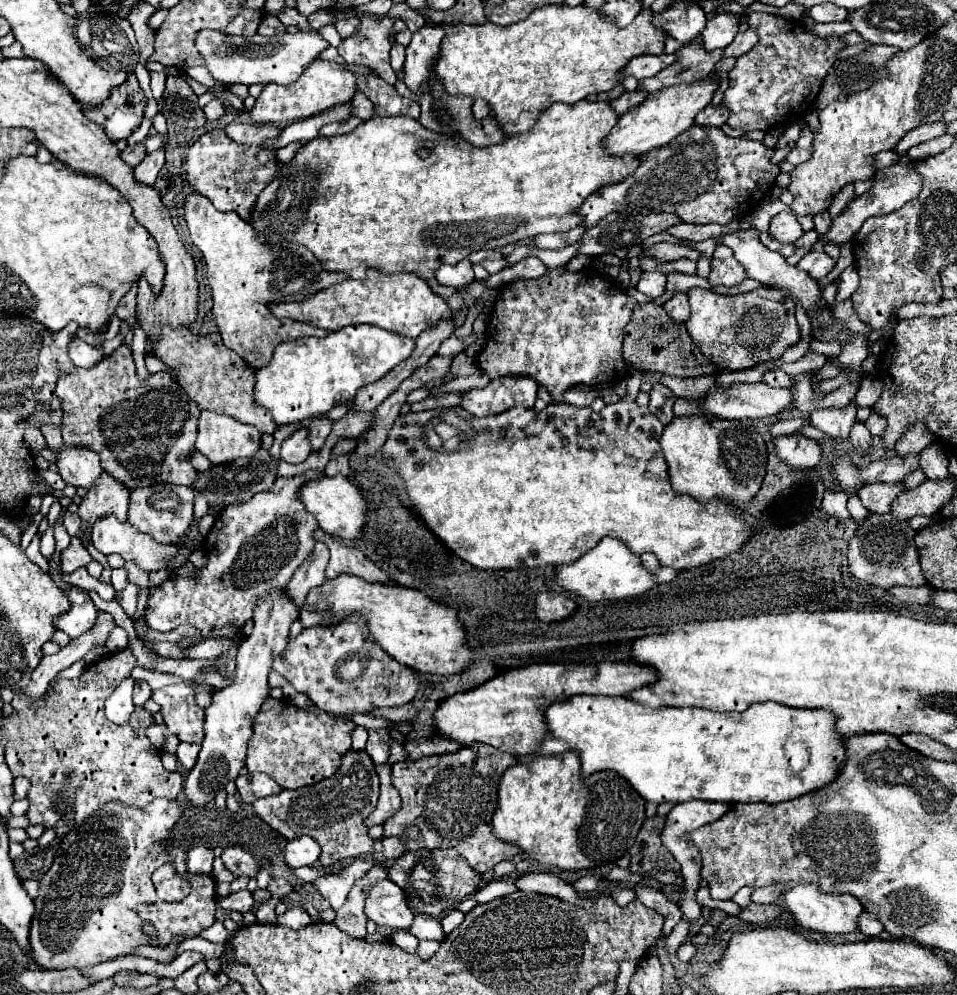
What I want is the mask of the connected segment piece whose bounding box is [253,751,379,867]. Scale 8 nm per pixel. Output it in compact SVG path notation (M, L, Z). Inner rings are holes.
M349 751L331 779L323 779L311 787L301 787L297 791L283 791L281 795L271 795L269 799L257 799L253 803L255 813L279 831L285 839L295 839L309 835L321 843L323 867L337 861L357 859L373 851L373 839L367 833L365 819L371 815L379 801L379 779L375 765L367 751Z

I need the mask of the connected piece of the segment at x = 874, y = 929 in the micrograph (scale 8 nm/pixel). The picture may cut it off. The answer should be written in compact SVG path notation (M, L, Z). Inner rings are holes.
M865 911L861 915L861 919L859 919L859 931L865 933L867 937L879 937L881 931L883 931L883 925L881 925L881 921L875 915Z

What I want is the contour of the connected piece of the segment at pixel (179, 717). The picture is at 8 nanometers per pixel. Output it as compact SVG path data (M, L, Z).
M181 681L179 685L171 685L155 691L153 697L155 703L161 705L161 713L167 729L175 733L179 741L201 743L205 715L197 707L195 691L189 685L191 685L189 681Z

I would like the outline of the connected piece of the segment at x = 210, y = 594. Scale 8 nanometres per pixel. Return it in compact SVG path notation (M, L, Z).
M307 471L297 477L277 477L269 491L261 491L249 501L225 507L205 539L209 563L199 569L199 579L177 581L177 577L173 577L151 587L147 601L149 627L171 631L189 623L201 631L203 639L235 637L251 619L257 597L265 595L269 589L285 589L295 569L311 555L317 521L299 501L297 491L323 475L323 471Z

